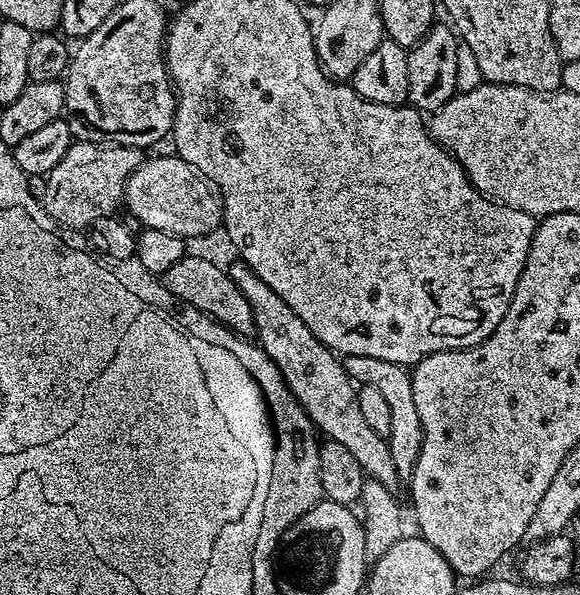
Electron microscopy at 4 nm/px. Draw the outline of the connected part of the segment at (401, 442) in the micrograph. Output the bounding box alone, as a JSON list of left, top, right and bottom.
[342,356,422,479]

